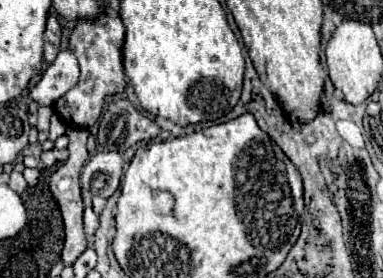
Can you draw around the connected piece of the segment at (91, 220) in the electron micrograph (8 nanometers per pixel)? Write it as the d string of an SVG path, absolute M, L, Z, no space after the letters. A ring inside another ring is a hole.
M86 204L84 208L84 232L86 236L92 236L98 230L98 216L92 212L92 206Z

